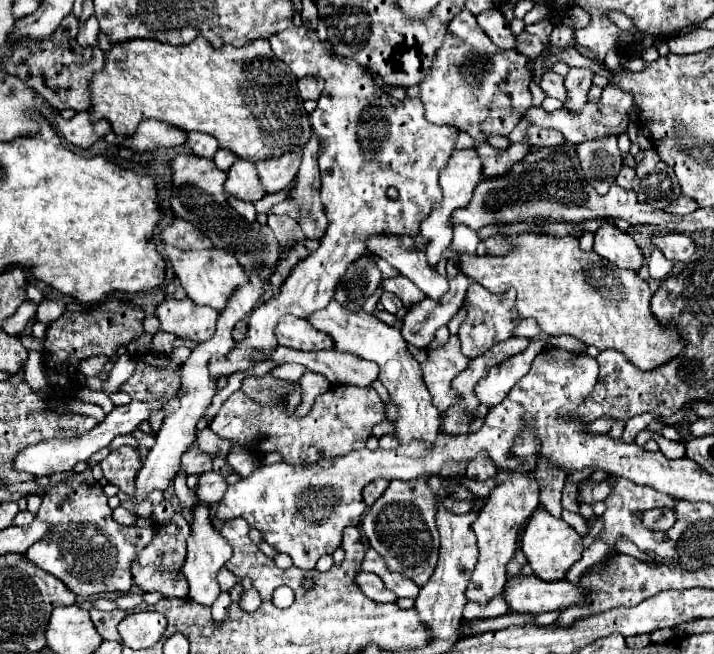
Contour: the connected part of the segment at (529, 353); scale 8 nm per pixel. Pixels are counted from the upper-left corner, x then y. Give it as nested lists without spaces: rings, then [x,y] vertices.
[[[531,340],[525,352],[501,362],[499,366],[493,366],[489,374],[477,384],[477,398],[487,406],[499,404],[507,396],[507,392],[529,372],[533,358],[543,350],[543,346],[543,340]]]

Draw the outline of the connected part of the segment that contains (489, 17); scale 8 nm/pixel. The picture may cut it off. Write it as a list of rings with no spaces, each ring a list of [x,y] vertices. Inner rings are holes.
[[[491,8],[491,10],[485,10],[477,16],[477,22],[479,26],[485,30],[485,34],[503,50],[509,50],[509,48],[515,48],[515,36],[505,20],[505,16],[501,14],[499,8]]]

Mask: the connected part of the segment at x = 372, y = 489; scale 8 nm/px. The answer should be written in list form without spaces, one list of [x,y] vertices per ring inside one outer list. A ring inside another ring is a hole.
[[[373,480],[373,482],[369,482],[365,488],[363,488],[363,498],[365,498],[365,502],[367,502],[367,506],[373,506],[373,502],[385,492],[385,488],[387,488],[387,480]]]

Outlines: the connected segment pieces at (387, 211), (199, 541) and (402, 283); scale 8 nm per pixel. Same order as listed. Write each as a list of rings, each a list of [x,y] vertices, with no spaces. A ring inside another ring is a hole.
[[[293,24],[285,28],[283,32],[277,32],[269,38],[273,54],[285,62],[295,76],[319,76],[325,80],[325,90],[321,98],[317,100],[317,108],[311,114],[311,124],[315,136],[323,140],[323,146],[319,150],[319,168],[321,168],[321,200],[325,206],[325,216],[329,220],[329,226],[321,238],[321,246],[309,254],[303,262],[299,262],[285,284],[281,286],[281,292],[277,298],[271,298],[269,302],[257,306],[247,322],[247,336],[245,340],[237,342],[235,348],[227,356],[219,356],[209,360],[209,374],[213,374],[213,380],[219,380],[223,376],[231,376],[235,372],[251,370],[253,364],[249,360],[265,360],[261,352],[269,352],[269,348],[277,348],[277,338],[273,336],[277,322],[285,314],[309,318],[313,312],[323,310],[341,276],[349,268],[351,262],[355,262],[365,250],[367,250],[367,238],[373,234],[395,234],[395,236],[417,236],[421,220],[429,214],[431,206],[441,200],[441,188],[439,188],[439,172],[447,166],[447,160],[453,152],[457,130],[451,126],[433,126],[423,116],[423,104],[419,98],[405,98],[395,100],[387,92],[383,92],[373,76],[359,66],[355,60],[337,58],[333,56],[333,46],[329,42],[319,42],[317,34],[305,26],[295,28]],[[389,188],[397,190],[397,196],[391,198],[387,192]]]
[[[197,500],[193,504],[193,520],[191,520],[191,534],[187,540],[187,560],[181,568],[183,576],[189,582],[189,598],[195,600],[197,604],[203,606],[211,606],[215,602],[215,598],[219,596],[221,588],[217,584],[217,572],[225,566],[225,562],[231,558],[233,550],[227,544],[227,540],[221,536],[219,530],[215,530],[215,526],[211,524],[209,518],[209,502]]]
[[[395,276],[395,278],[383,280],[382,286],[384,290],[397,294],[405,307],[417,304],[425,298],[425,294],[405,276]]]

